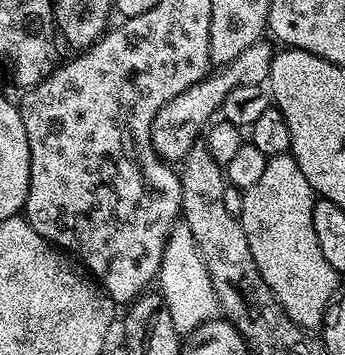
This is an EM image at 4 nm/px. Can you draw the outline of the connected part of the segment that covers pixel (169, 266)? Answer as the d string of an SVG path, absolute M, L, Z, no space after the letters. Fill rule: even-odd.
M183 220L174 224L166 240L164 258L159 272L158 290L162 293L173 325L180 334L189 334L196 327L219 315L218 299L212 287L211 276L208 274L207 267L204 266L203 259L200 258L192 230Z

